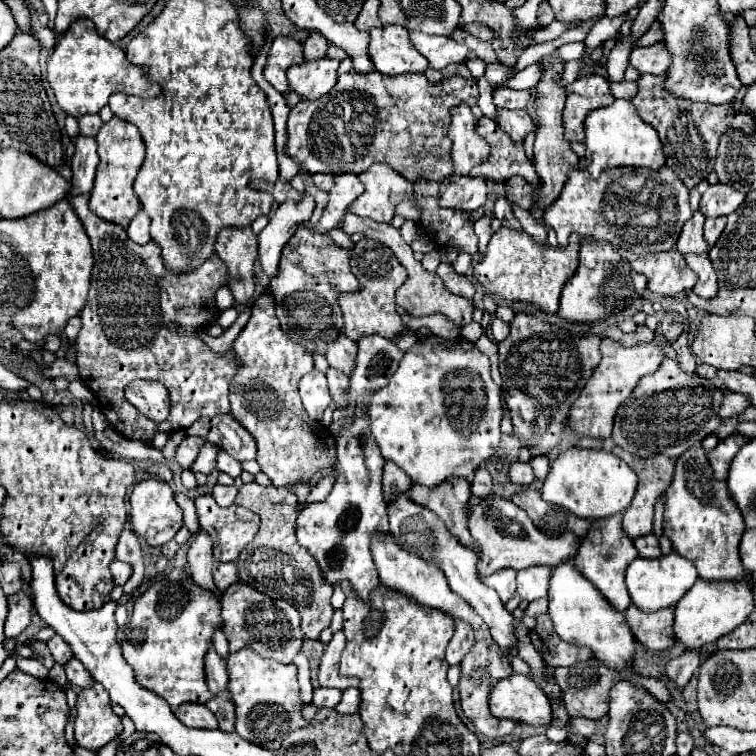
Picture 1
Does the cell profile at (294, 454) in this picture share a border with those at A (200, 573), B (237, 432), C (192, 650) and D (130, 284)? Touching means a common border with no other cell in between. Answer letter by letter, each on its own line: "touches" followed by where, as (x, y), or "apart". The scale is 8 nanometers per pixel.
A: apart
B: touches (246, 431)
C: apart
D: touches (231, 379)

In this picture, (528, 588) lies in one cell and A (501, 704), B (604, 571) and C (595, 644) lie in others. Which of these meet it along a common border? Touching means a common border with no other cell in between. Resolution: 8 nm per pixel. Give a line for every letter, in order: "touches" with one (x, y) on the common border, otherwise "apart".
A: apart
B: apart
C: touches (548, 581)

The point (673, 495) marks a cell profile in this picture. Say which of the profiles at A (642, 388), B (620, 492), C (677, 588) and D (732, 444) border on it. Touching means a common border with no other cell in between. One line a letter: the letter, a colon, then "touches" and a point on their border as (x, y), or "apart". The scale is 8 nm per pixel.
A: touches (686, 450)
B: apart
C: touches (687, 559)
D: touches (712, 469)

